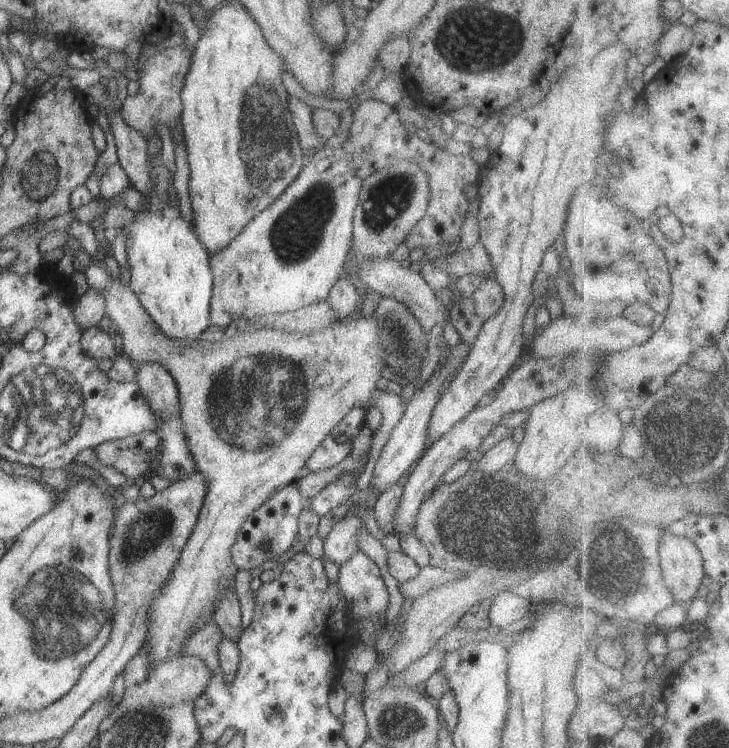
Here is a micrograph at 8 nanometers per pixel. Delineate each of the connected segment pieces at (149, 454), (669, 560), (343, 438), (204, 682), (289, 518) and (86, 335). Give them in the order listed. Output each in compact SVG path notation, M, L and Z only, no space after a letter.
M141 431L124 439L104 442L93 451L102 464L121 472L130 482L141 482L152 470L160 446L156 431Z
M665 532L661 540L662 566L676 604L690 604L698 598L707 567L700 546L686 536Z
M353 407L352 411L332 428L331 434L314 450L312 457L308 458L305 465L308 470L326 471L345 460L352 453L353 439L364 426L366 414L365 407Z
M180 655L165 662L150 663L147 678L125 690L118 708L111 712L107 718L104 718L99 730L100 732L108 731L123 715L131 711L153 707L157 709L172 708L180 702L196 701L209 686L212 676L213 673L208 669L208 666L196 656Z
M297 484L282 486L273 496L254 510L240 528L237 542L230 550L232 563L239 570L254 570L269 560L274 560L287 552L295 544L298 531L298 519L310 500L303 498Z
M98 326L82 330L80 347L83 354L96 363L114 359L121 352L117 339L111 339Z

